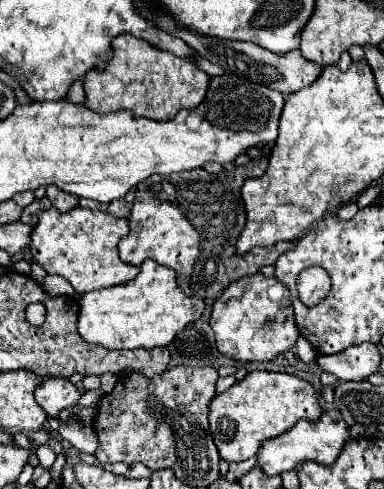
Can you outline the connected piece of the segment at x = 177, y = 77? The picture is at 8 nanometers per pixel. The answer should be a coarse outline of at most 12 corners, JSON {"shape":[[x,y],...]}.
{"shape":[[132,34],[84,76],[90,110],[168,120],[210,76]]}

